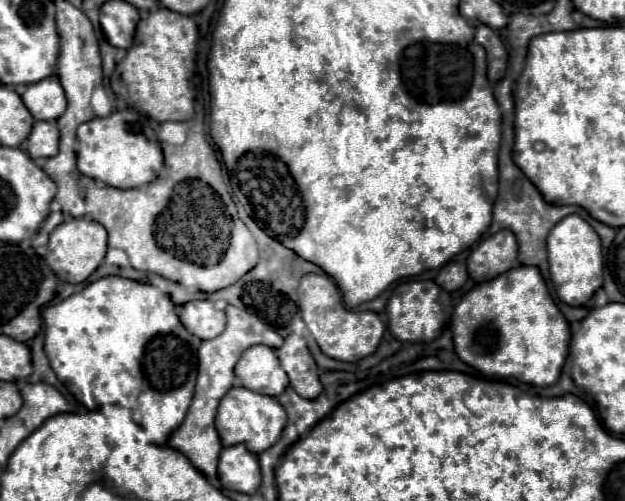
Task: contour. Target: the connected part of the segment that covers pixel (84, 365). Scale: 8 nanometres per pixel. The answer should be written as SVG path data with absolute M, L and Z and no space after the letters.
M104 277L104 279L98 279L90 285L86 285L80 293L74 293L70 295L68 299L64 299L62 303L58 305L50 305L46 307L42 313L42 320L45 332L44 339L44 351L50 359L50 365L54 369L54 373L60 382L71 392L80 403L85 407L87 413L90 411L98 411L100 407L104 407L106 403L116 403L116 405L122 405L122 407L128 407L132 409L134 413L134 421L148 433L148 441L154 443L154 445L166 445L168 437L172 435L172 431L178 429L178 425L184 421L186 417L186 411L192 403L192 395L194 395L194 383L196 383L198 357L196 357L196 351L200 347L200 339L190 335L184 325L180 323L178 315L176 315L176 307L174 303L170 301L170 297L166 297L162 291L158 291L156 287L148 285L148 283L138 283L138 281L132 281L132 279L124 279L124 277Z

